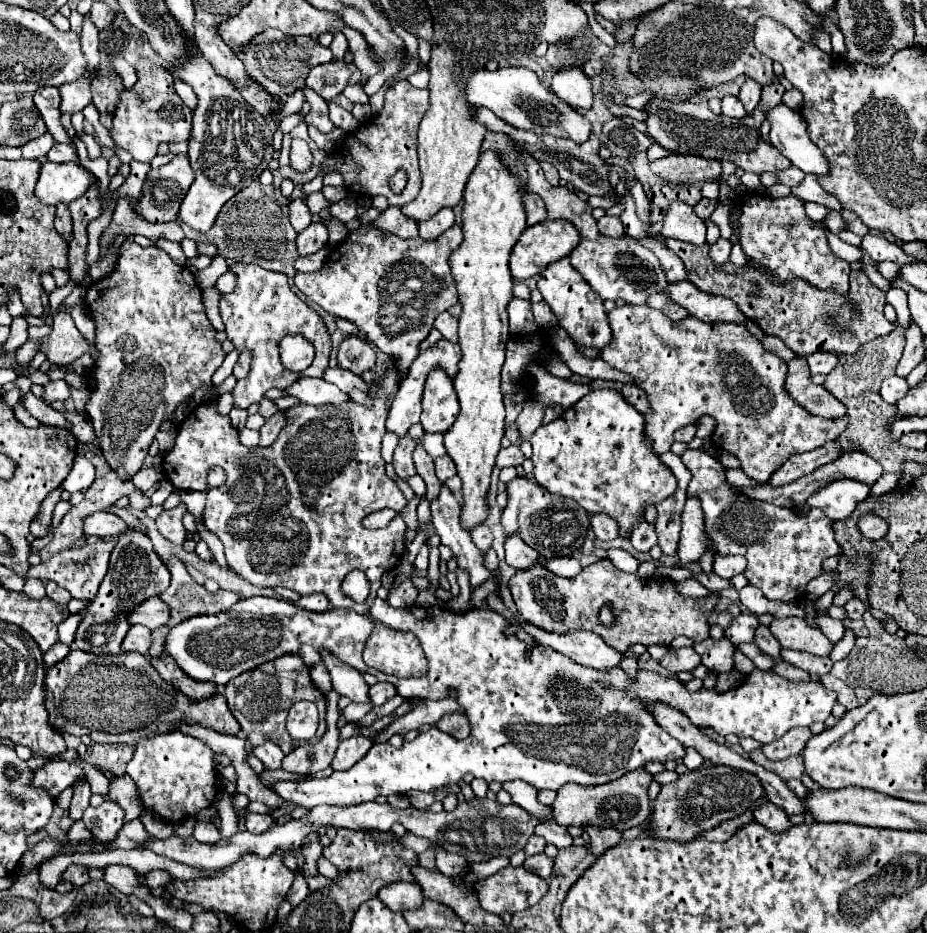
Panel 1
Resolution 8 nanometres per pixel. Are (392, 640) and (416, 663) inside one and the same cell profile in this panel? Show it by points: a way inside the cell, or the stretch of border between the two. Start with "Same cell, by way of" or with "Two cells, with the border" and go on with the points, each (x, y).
Same cell, by way of (402, 651)

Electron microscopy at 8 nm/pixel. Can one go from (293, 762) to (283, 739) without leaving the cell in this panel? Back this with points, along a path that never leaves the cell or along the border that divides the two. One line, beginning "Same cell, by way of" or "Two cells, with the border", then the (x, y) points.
Two cells, with the border (285, 755), (288, 755), (290, 751), (293, 751), (296, 747), (300, 747), (300, 745), (303, 745), (304, 743)

